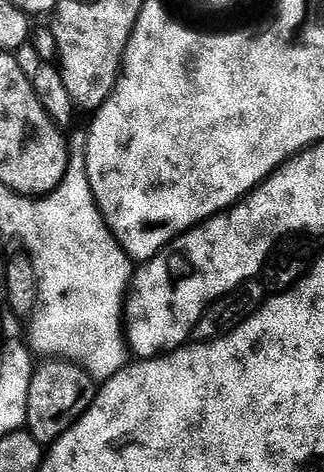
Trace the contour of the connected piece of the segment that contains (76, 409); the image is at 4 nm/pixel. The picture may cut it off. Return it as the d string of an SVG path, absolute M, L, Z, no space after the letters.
M54 359L42 362L34 370L29 387L26 430L44 447L49 447L75 425L81 414L92 405L96 392L95 379L79 365Z

